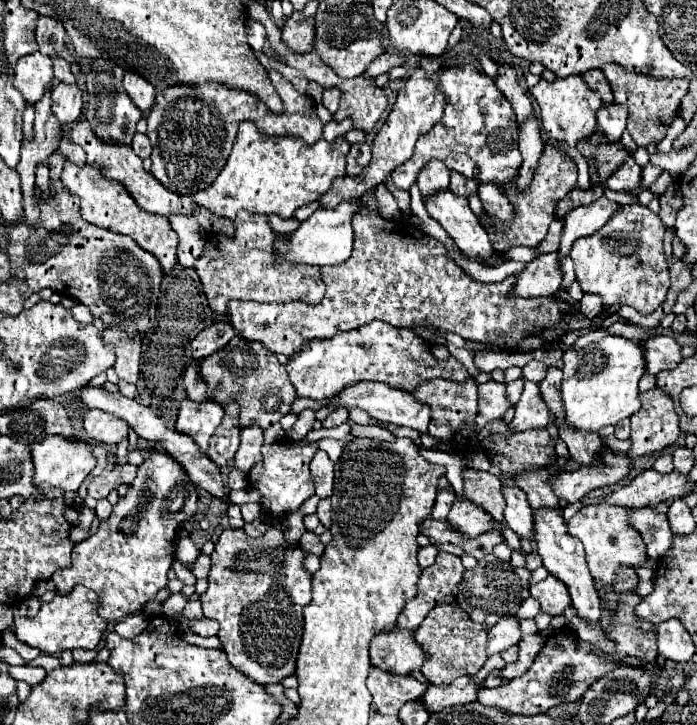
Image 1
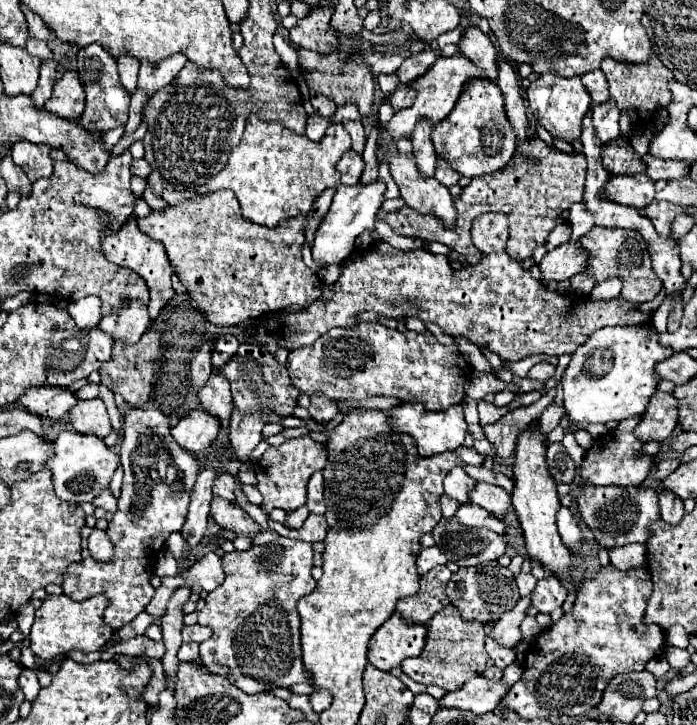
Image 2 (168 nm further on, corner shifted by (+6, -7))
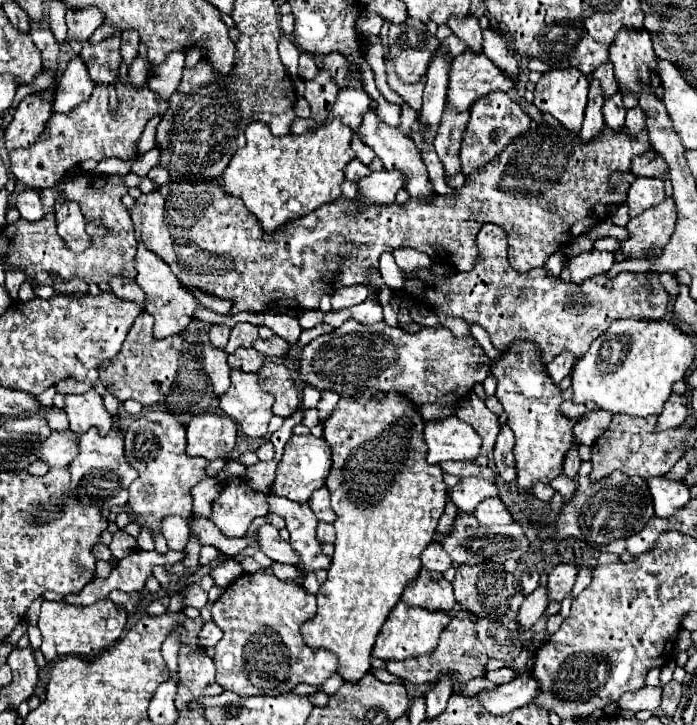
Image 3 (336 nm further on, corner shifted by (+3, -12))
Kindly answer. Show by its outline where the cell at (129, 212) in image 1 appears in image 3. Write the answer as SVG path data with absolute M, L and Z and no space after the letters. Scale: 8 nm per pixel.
M139 244L137 248L137 256L135 256L135 268L139 272L139 280L137 284L141 286L141 290L145 292L145 312L149 312L155 318L155 328L153 328L153 336L155 338L167 338L167 336L175 336L179 332L183 332L187 328L187 324L195 318L195 298L181 286L181 282L173 276L171 268L167 268L167 264L163 264L151 250L147 250L143 244Z

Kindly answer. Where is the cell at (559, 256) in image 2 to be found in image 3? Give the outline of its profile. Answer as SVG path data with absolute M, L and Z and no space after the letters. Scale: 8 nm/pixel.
M589 250L589 252L583 252L583 254L575 256L573 260L565 262L565 266L571 270L571 280L575 280L575 284L579 284L579 280L609 272L613 262L615 260L613 260L611 252Z

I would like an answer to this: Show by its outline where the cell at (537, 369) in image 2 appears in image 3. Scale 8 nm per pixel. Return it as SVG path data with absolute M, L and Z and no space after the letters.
M565 350L565 352L561 352L551 364L547 364L547 372L549 372L549 376L553 378L555 384L559 384L565 376L571 374L571 370L573 370L573 366L575 366L575 360L577 360L575 354L569 352L569 350Z

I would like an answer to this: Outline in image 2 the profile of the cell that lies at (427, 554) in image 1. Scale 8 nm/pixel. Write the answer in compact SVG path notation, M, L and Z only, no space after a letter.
M436 547L422 549L422 551L420 551L420 555L418 555L418 559L416 559L418 573L420 573L420 575L424 575L424 573L428 573L432 567L442 565L442 563L446 563L446 561L448 561L448 559L446 559L446 555L444 555L444 553L440 553L440 549L436 549Z

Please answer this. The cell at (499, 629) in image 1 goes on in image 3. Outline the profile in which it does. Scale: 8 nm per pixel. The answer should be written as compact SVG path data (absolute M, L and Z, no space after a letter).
M539 586L535 592L531 592L529 596L525 596L525 602L519 610L519 624L525 628L531 628L547 610L549 598L547 598L547 588Z

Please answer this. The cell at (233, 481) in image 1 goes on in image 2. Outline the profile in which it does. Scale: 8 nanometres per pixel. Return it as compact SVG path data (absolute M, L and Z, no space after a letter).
M220 473L218 477L216 477L216 483L214 483L214 487L212 487L212 493L214 495L220 495L222 499L228 499L228 501L234 501L236 499L236 495L234 495L234 483L236 483L236 479L234 479L234 475L230 475L230 473Z

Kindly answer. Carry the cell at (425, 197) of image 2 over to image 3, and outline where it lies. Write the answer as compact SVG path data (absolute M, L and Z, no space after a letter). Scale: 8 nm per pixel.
M369 110L363 114L363 120L361 120L361 126L357 128L357 136L363 144L367 144L375 154L377 158L383 162L385 170L401 170L405 174L405 190L409 192L409 196L413 198L421 198L421 200L427 200L433 196L433 188L427 180L427 168L421 160L421 154L417 152L415 144L411 142L409 136L405 136L399 128L391 128L387 126L385 122L381 122L375 114L375 110Z

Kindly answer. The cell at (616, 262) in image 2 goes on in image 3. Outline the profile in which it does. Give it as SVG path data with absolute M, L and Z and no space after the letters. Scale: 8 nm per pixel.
M667 198L665 202L667 202L667 212L663 212L661 208L649 208L641 216L629 220L627 230L631 238L621 242L621 252L625 254L625 258L653 256L651 254L653 246L665 248L667 240L675 230L675 220L677 220L675 200Z

